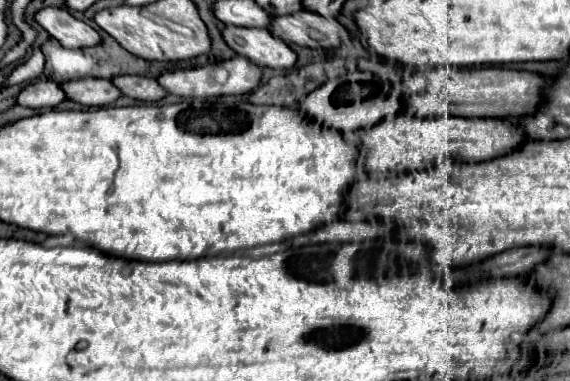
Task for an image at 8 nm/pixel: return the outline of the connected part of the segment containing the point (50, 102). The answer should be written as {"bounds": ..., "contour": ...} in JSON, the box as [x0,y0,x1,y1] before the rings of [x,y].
{"bounds":[16,80,66,108],"contour":[[[36,80],[22,88],[22,92],[16,98],[16,104],[26,108],[54,108],[62,100],[66,100],[60,86],[52,80]]]}

